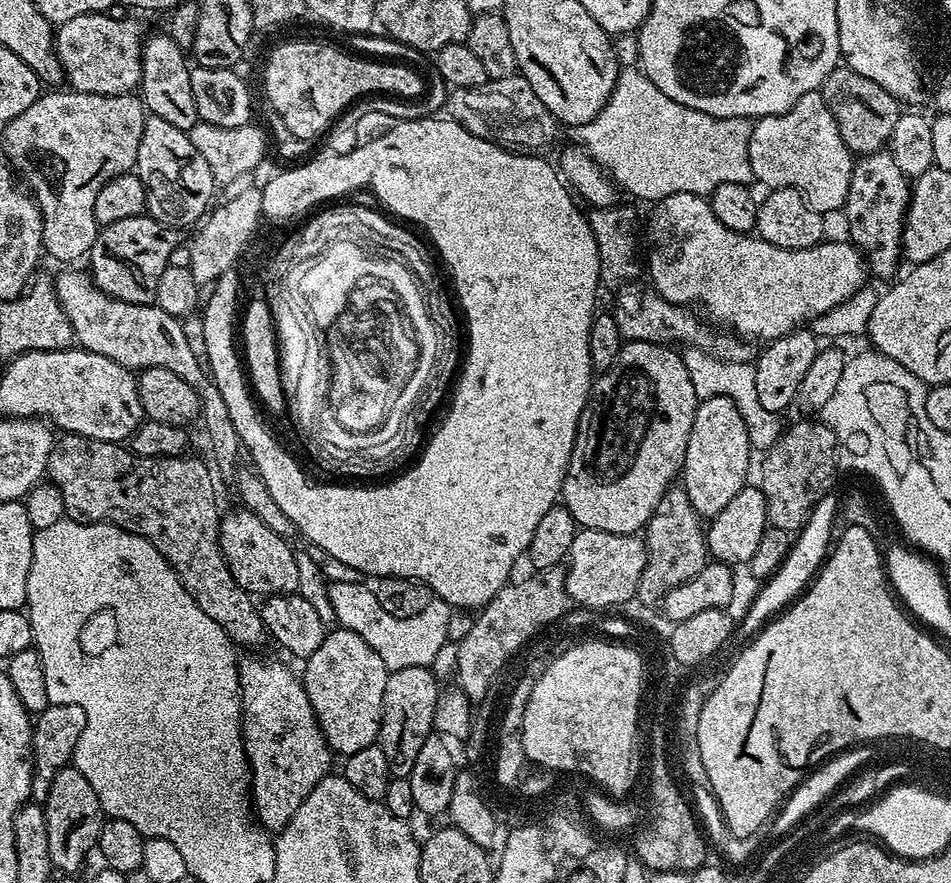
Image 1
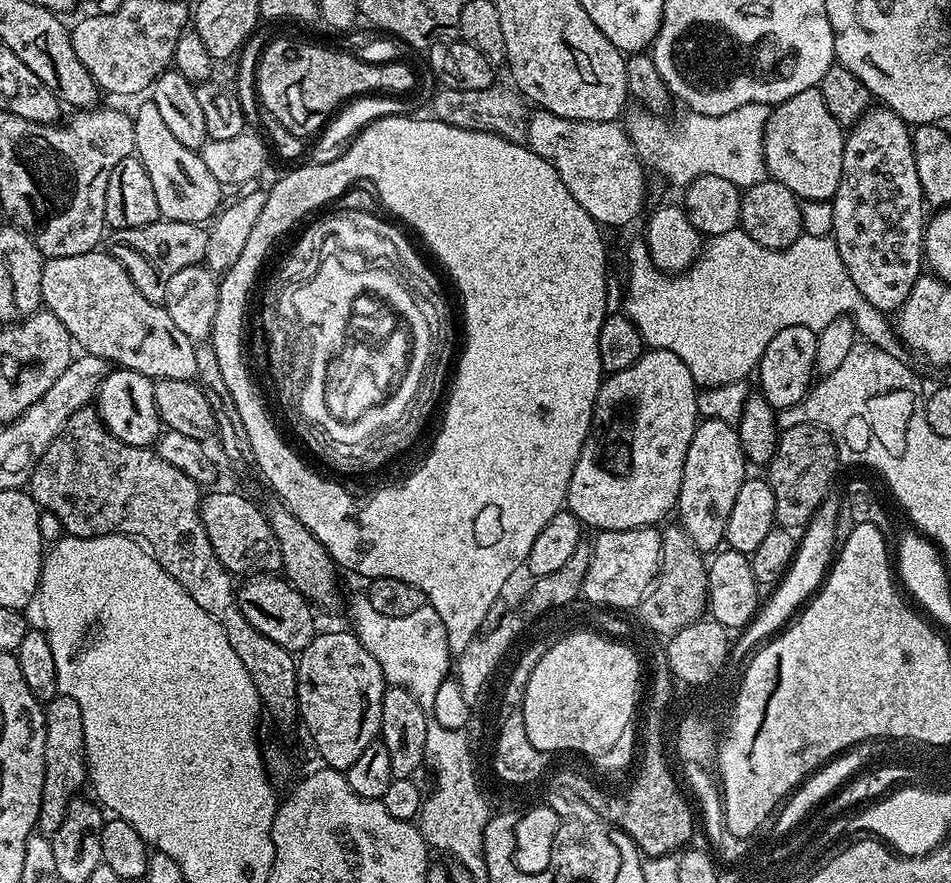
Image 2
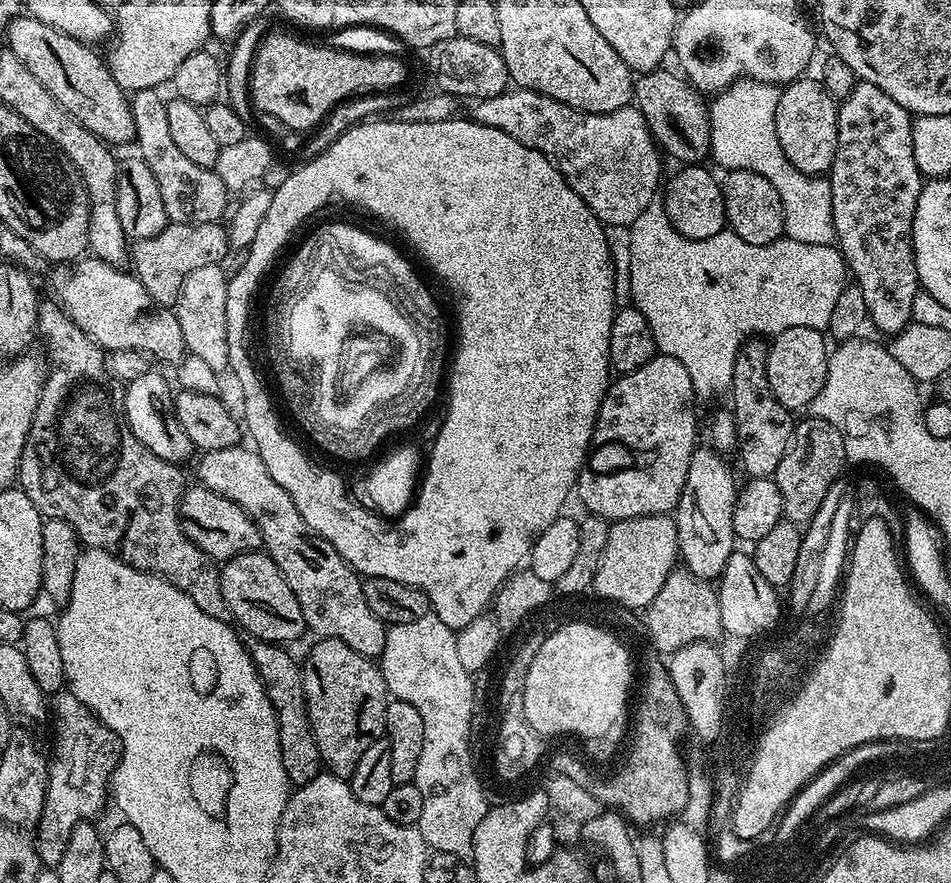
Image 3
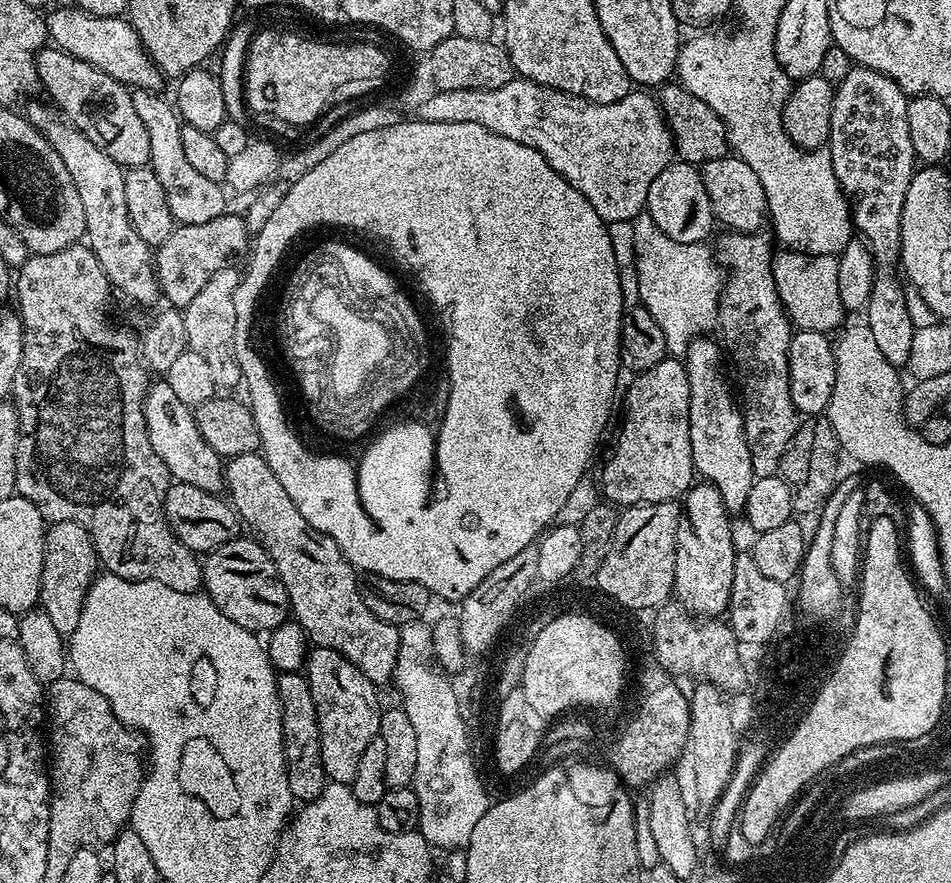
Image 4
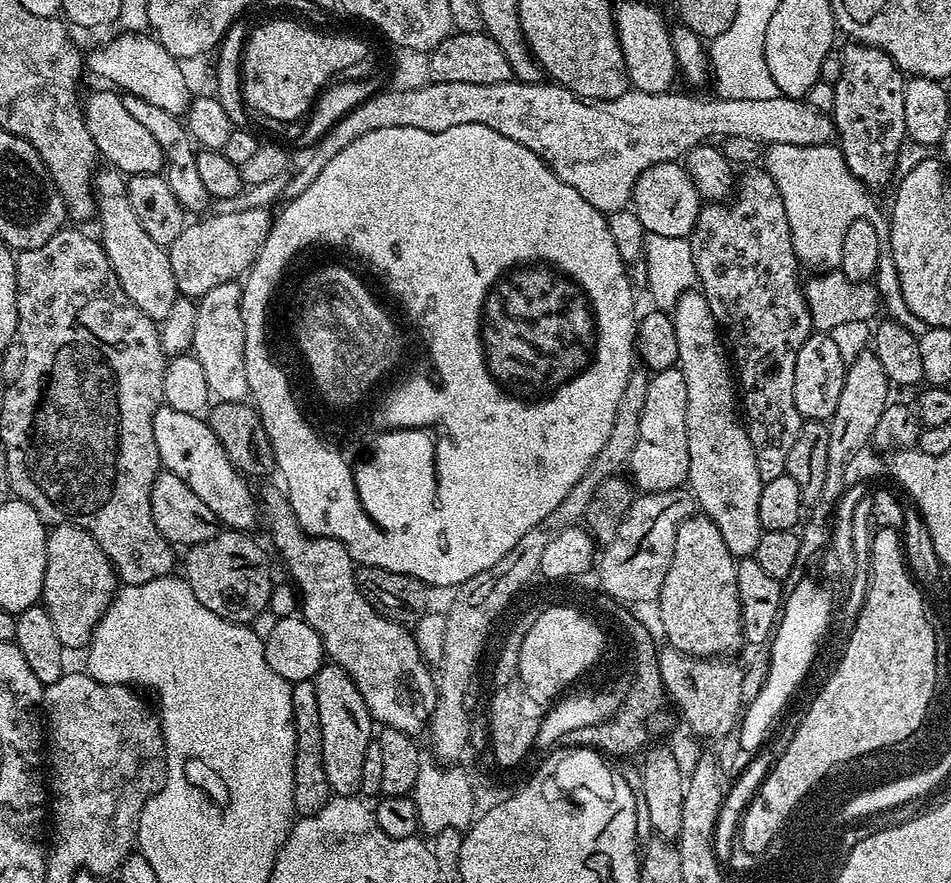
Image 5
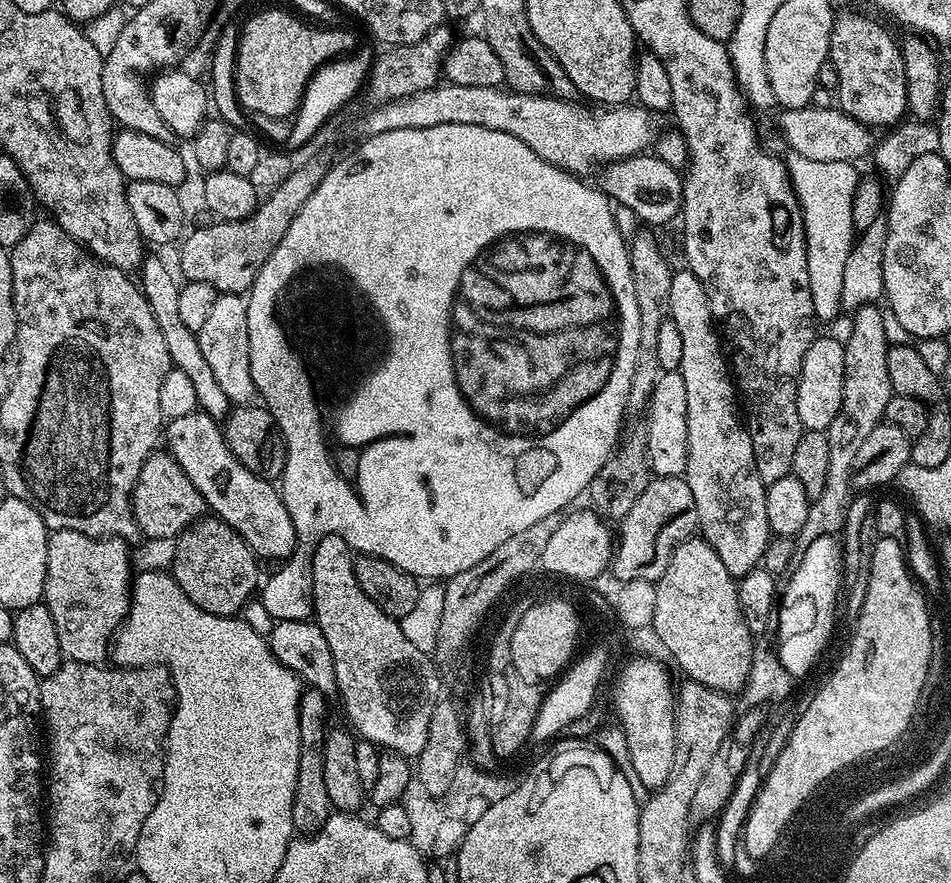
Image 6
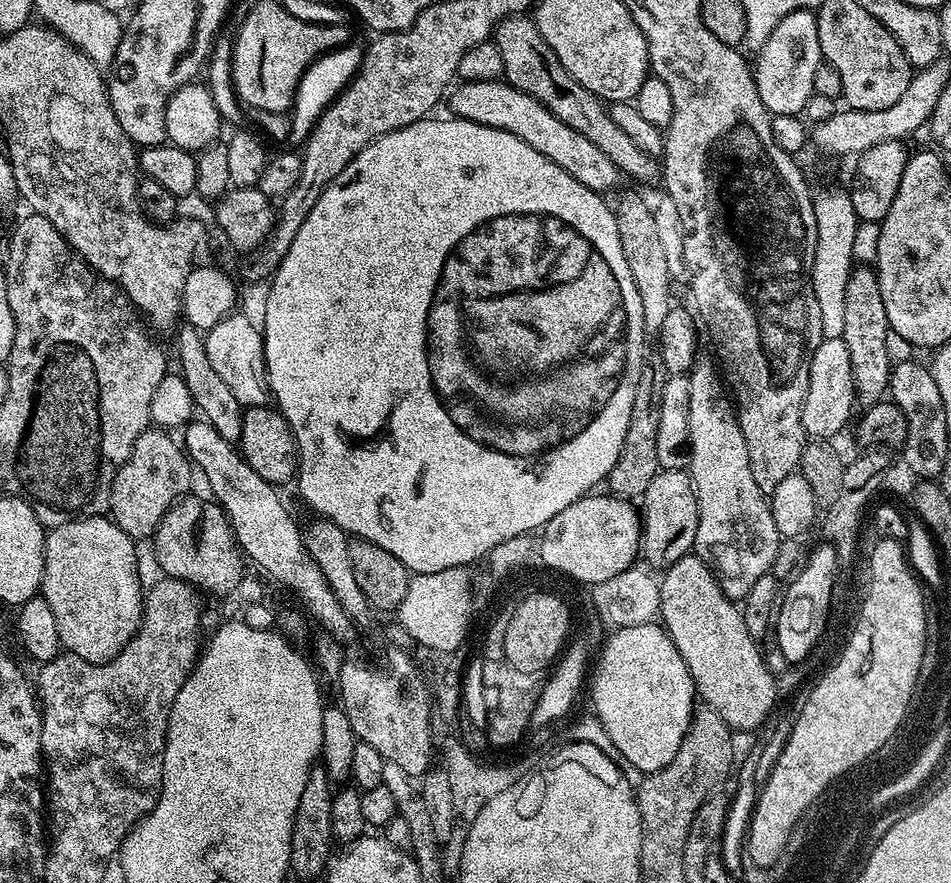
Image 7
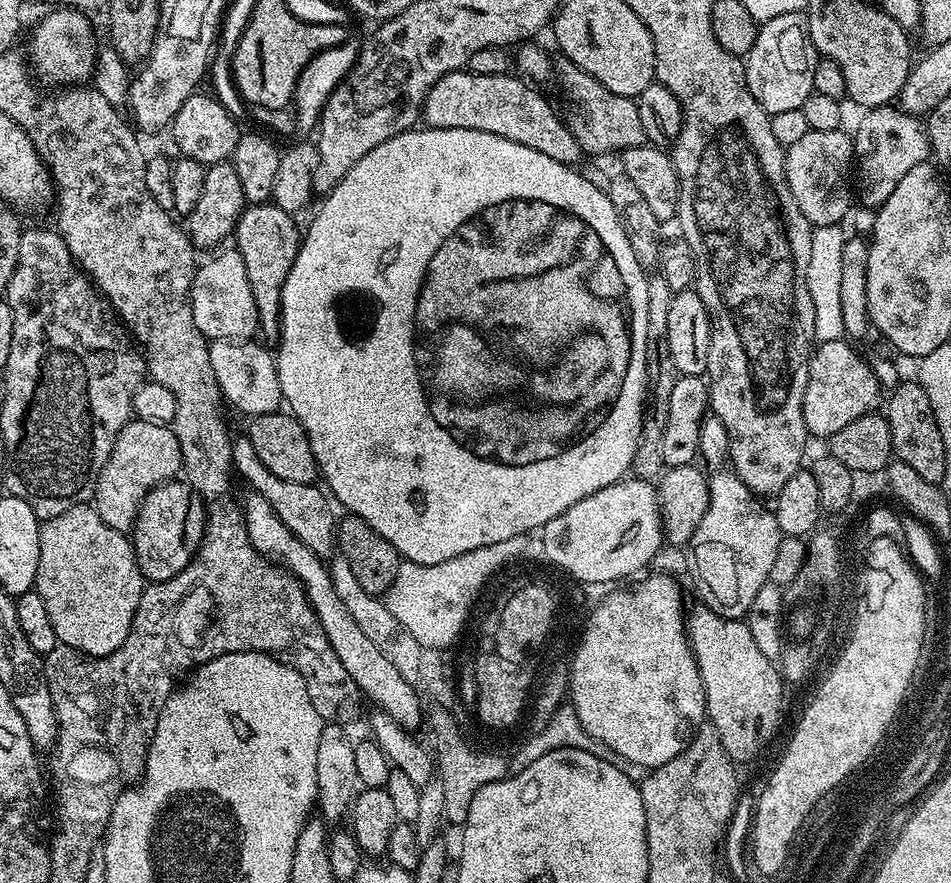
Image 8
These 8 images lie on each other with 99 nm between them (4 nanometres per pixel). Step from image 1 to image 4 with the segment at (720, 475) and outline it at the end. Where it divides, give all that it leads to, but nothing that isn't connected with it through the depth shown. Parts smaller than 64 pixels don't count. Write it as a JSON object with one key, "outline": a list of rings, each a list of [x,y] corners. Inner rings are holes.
{"outline":[[[707,482],[693,483],[682,500],[682,511],[676,535],[676,561],[674,562],[674,596],[681,608],[697,618],[720,618],[728,611],[730,586],[734,582],[734,562],[738,555],[732,541],[730,514],[722,502],[722,494]]]}

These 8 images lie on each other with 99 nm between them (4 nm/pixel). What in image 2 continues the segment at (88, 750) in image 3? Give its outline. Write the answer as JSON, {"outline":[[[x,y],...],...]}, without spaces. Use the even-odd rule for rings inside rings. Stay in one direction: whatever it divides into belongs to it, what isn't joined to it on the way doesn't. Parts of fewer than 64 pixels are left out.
{"outline":[[[56,695],[47,701],[44,709],[46,718],[46,754],[44,755],[44,785],[38,828],[41,833],[51,834],[62,826],[68,812],[68,804],[86,784],[86,761],[84,759],[84,724],[78,710],[78,702],[69,696]]]}

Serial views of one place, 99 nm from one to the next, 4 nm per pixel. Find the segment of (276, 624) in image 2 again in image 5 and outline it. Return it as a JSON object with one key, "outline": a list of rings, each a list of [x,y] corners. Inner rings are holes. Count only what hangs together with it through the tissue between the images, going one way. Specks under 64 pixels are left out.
{"outline":[[[221,530],[214,538],[210,538],[201,544],[191,545],[188,552],[182,556],[182,568],[184,564],[183,579],[188,581],[190,590],[194,590],[194,598],[206,606],[218,618],[229,620],[235,624],[251,625],[255,616],[260,616],[264,612],[264,607],[268,604],[268,599],[272,596],[272,572],[268,569],[268,556],[251,540],[251,535],[240,530]]]}

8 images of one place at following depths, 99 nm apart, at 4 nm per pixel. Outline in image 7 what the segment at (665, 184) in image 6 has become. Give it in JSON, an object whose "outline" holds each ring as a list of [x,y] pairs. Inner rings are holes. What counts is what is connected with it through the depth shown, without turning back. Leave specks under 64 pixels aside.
{"outline":[[[503,79],[490,82],[460,82],[451,89],[451,92],[447,97],[448,108],[455,119],[469,120],[522,138],[526,146],[534,146],[538,154],[550,158],[550,162],[566,170],[570,178],[582,182],[582,186],[601,194],[608,194],[608,191],[622,180],[620,168],[610,158],[606,158],[606,154],[602,154],[602,150],[598,150],[598,146],[594,146],[590,138],[566,126],[566,122],[562,122],[562,118],[546,110],[546,106],[542,106],[538,98],[530,98],[530,94],[518,90]]]}

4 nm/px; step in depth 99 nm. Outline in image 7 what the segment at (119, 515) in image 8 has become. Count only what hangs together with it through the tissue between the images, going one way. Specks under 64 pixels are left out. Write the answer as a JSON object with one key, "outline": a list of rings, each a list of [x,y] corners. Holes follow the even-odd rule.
{"outline":[[[149,430],[141,434],[138,442],[134,442],[134,450],[130,458],[120,467],[114,478],[114,486],[110,494],[108,512],[110,519],[122,529],[126,535],[137,542],[155,537],[156,527],[162,518],[178,500],[193,491],[190,463],[177,437],[164,430]]]}

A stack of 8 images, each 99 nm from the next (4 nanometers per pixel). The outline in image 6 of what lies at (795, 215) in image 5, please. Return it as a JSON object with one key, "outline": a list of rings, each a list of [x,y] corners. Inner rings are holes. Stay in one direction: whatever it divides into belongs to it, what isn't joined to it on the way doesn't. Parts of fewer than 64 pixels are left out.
{"outline":[[[795,154],[789,155],[786,163],[804,219],[806,270],[812,285],[818,286],[819,319],[827,322],[842,312],[843,275],[854,245],[852,203],[858,179],[857,165],[852,162],[814,162],[814,158]]]}

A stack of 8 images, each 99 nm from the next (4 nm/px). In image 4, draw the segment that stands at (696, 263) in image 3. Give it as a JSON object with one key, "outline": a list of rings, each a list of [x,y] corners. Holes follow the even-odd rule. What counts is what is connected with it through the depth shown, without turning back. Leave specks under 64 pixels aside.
{"outline":[[[641,214],[631,221],[632,252],[636,255],[636,292],[640,295],[639,303],[650,314],[654,314],[654,322],[662,329],[666,338],[666,346],[673,357],[683,357],[690,342],[698,336],[711,333],[717,327],[720,310],[720,294],[722,291],[722,268],[714,259],[714,252],[707,243],[687,244],[674,242],[674,238],[666,238],[658,226],[646,214]],[[782,250],[773,257],[772,273],[780,301],[797,329],[826,334],[841,327],[840,322],[842,318],[845,319],[846,313],[838,295],[838,280],[828,256],[810,256],[805,252]]]}

